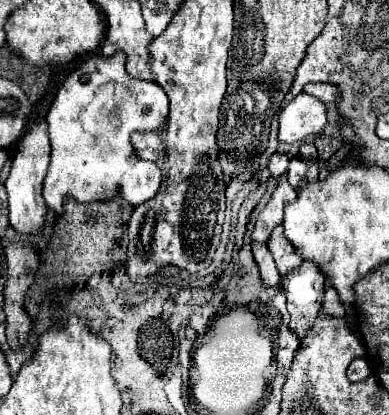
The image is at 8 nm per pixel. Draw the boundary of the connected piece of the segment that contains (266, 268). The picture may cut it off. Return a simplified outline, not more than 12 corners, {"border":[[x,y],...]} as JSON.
{"border":[[252,242],[254,258],[266,286],[276,286],[280,274],[266,244]]}

